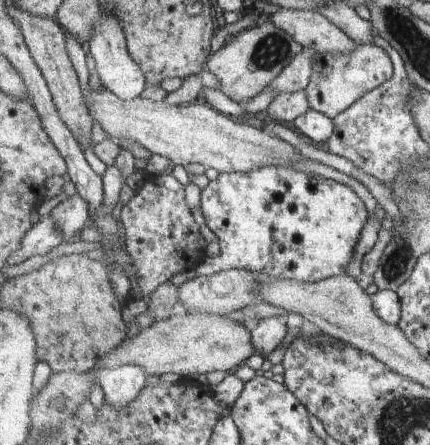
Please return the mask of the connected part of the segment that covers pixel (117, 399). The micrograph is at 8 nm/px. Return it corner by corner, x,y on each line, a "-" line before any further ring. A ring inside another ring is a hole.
120,365
116,367
99,367
97,377
104,402
115,409
129,409
129,405
141,395
147,385
149,373
139,365

